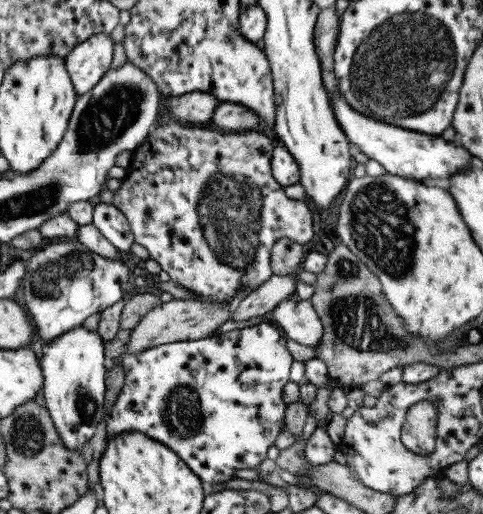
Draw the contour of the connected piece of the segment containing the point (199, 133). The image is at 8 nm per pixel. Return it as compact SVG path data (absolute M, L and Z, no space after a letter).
M160 105L158 119L152 131L149 132L143 143L131 152L131 161L126 167L126 175L121 180L119 189L113 192L112 204L122 210L123 215L127 218L134 241L143 245L149 252L150 259L153 259L161 270L167 272L171 278L170 281L191 293L195 300L207 299L208 302L215 304L234 303L235 295L243 288L258 289L274 275L269 268L269 262L271 249L278 239L287 237L301 245L311 241L314 235L313 229L316 227L317 213L315 209L309 209L307 200L295 201L295 199L287 197L284 187L273 177L271 161L273 148L277 141L272 134L255 131L224 134L206 127L194 127L191 124L179 123L177 119L173 121L171 115L167 111L163 111L163 107Z

